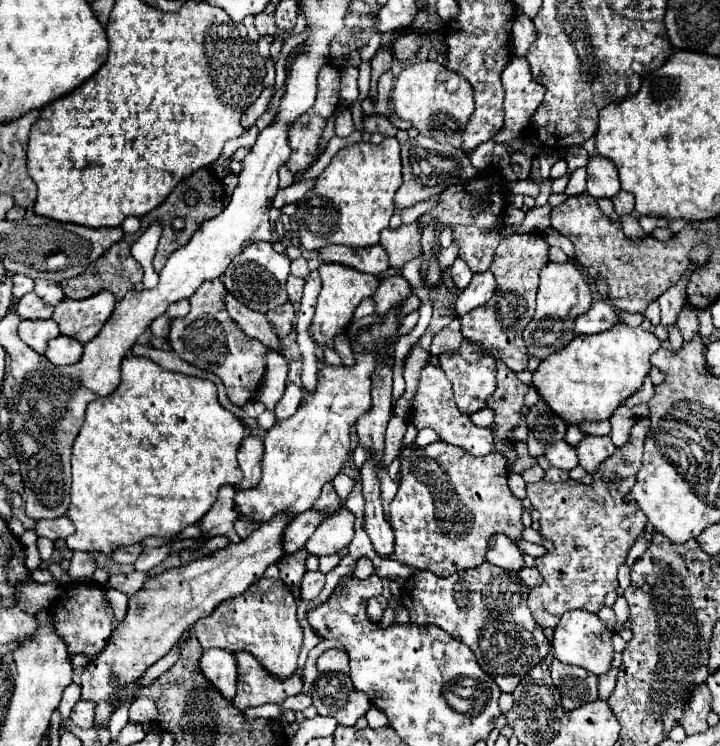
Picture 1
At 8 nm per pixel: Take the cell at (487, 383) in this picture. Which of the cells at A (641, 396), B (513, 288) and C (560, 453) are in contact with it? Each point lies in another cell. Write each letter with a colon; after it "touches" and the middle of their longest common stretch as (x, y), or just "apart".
A: apart
B: touches (482, 345)
C: apart

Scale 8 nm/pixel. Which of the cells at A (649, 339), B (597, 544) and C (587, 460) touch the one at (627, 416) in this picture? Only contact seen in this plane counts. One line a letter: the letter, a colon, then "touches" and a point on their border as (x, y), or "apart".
A: touches (615, 409)
B: touches (629, 434)
C: touches (611, 440)

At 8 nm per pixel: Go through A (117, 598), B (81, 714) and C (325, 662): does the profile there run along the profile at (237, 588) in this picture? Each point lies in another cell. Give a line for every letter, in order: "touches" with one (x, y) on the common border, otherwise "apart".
A: touches (126, 612)
B: touches (94, 709)
C: apart

